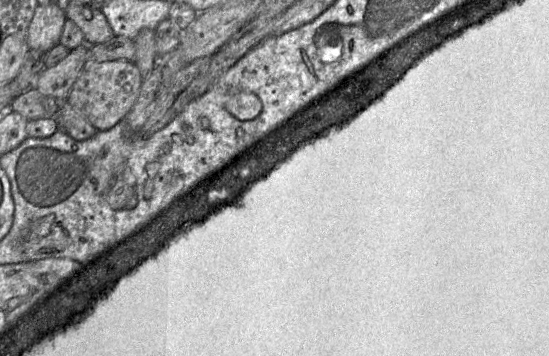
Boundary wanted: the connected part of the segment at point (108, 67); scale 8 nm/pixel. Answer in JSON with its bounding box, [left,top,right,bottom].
[66,61,142,131]

